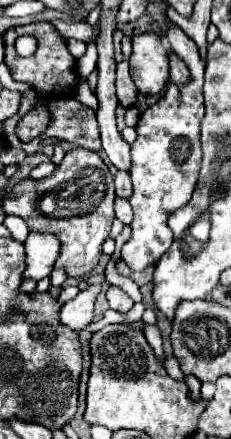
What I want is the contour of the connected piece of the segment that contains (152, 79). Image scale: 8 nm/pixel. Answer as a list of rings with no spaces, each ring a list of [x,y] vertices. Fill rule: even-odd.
[[[144,32],[132,38],[130,76],[136,88],[150,96],[160,94],[168,82],[168,50],[156,32]]]

